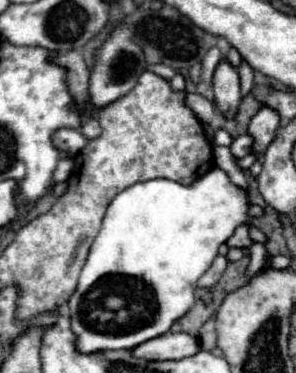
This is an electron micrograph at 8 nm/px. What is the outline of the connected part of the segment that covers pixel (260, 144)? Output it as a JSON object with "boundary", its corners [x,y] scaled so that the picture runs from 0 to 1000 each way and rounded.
{"boundary":[[[885,284],[838,332],[838,359],[858,365],[858,408],[892,408],[905,386],[932,370],[939,343],[946,343],[946,306],[912,284]]]}

